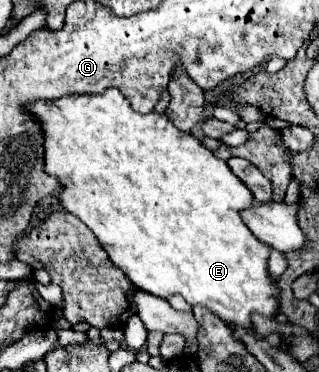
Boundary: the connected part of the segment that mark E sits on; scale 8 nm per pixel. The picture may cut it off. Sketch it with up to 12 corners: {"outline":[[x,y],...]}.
{"outline":[[116,88],[40,100],[62,206],[134,286],[252,332],[230,166]]}

